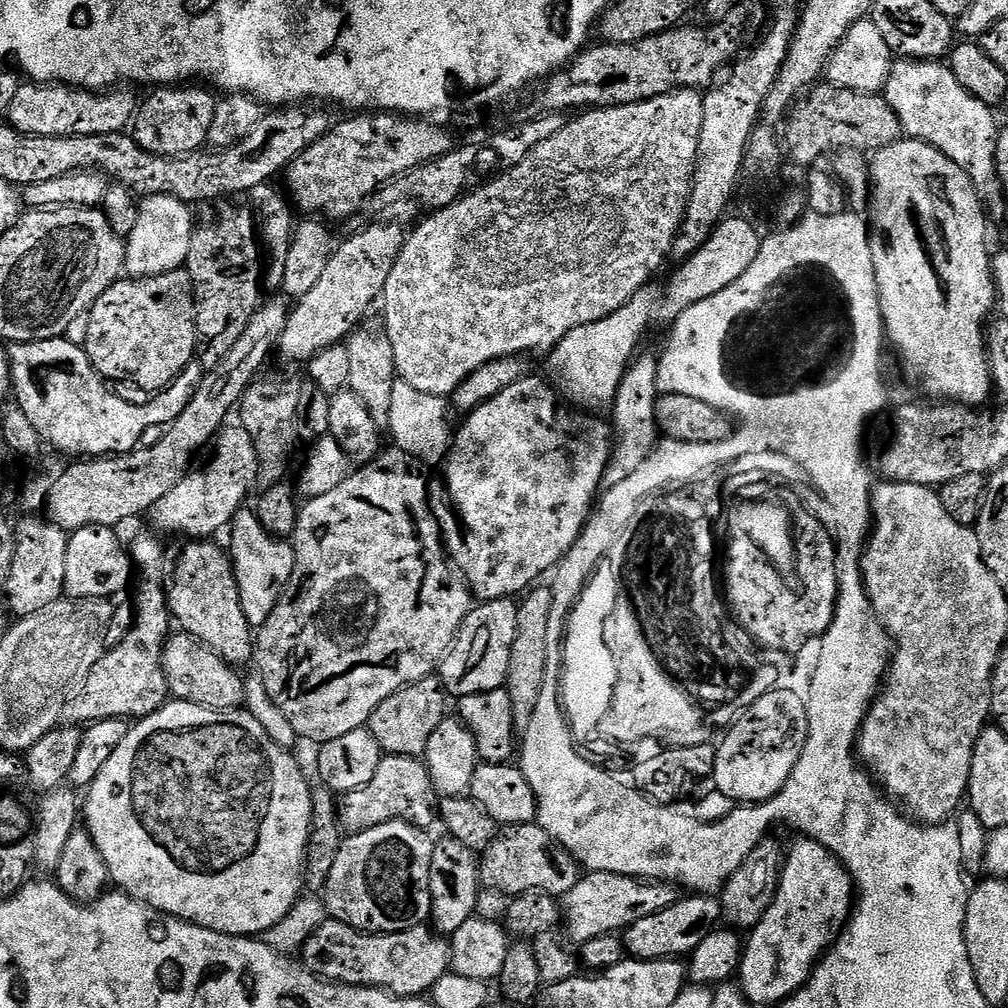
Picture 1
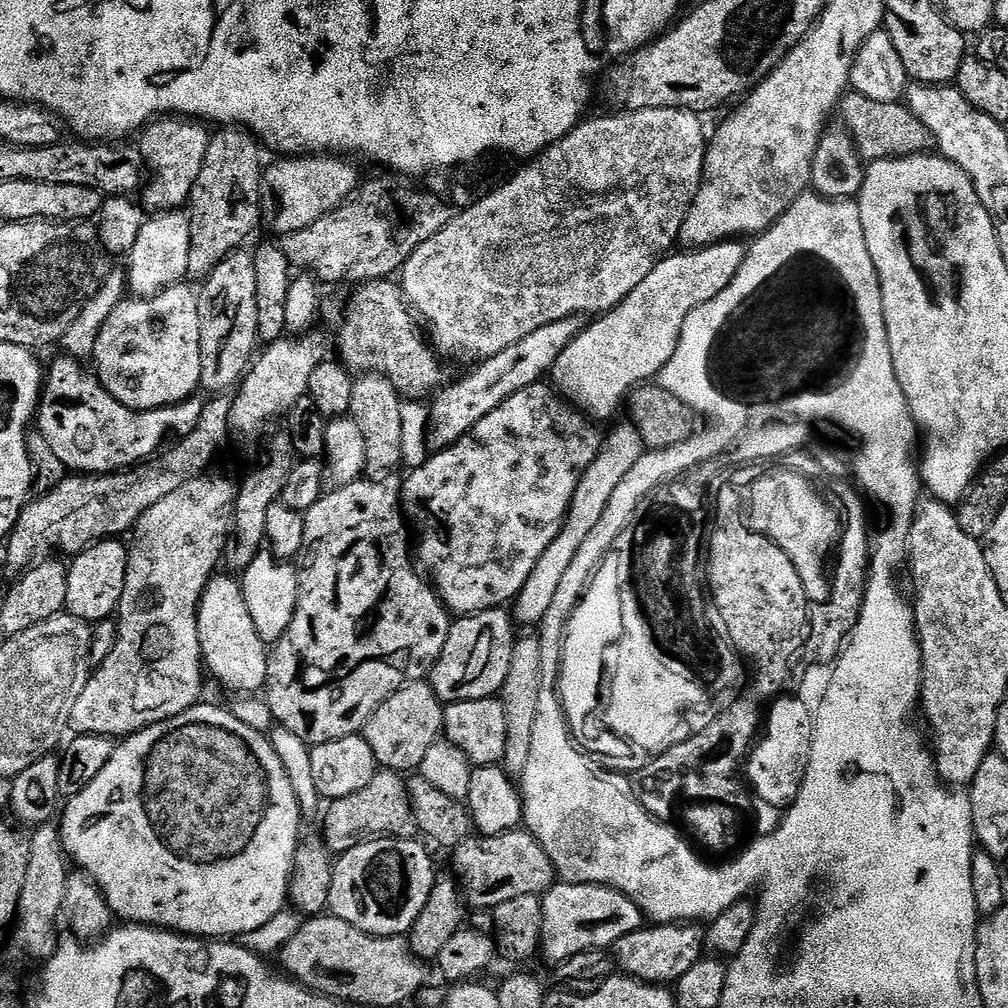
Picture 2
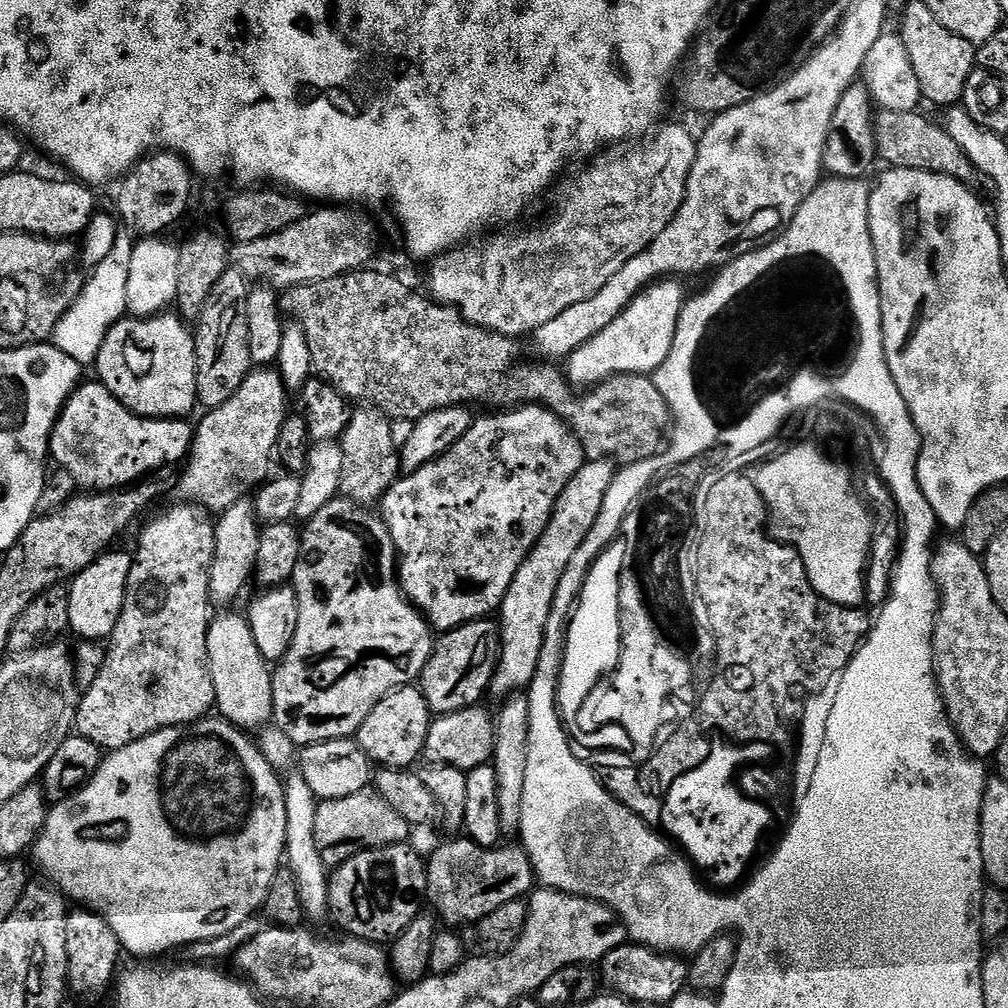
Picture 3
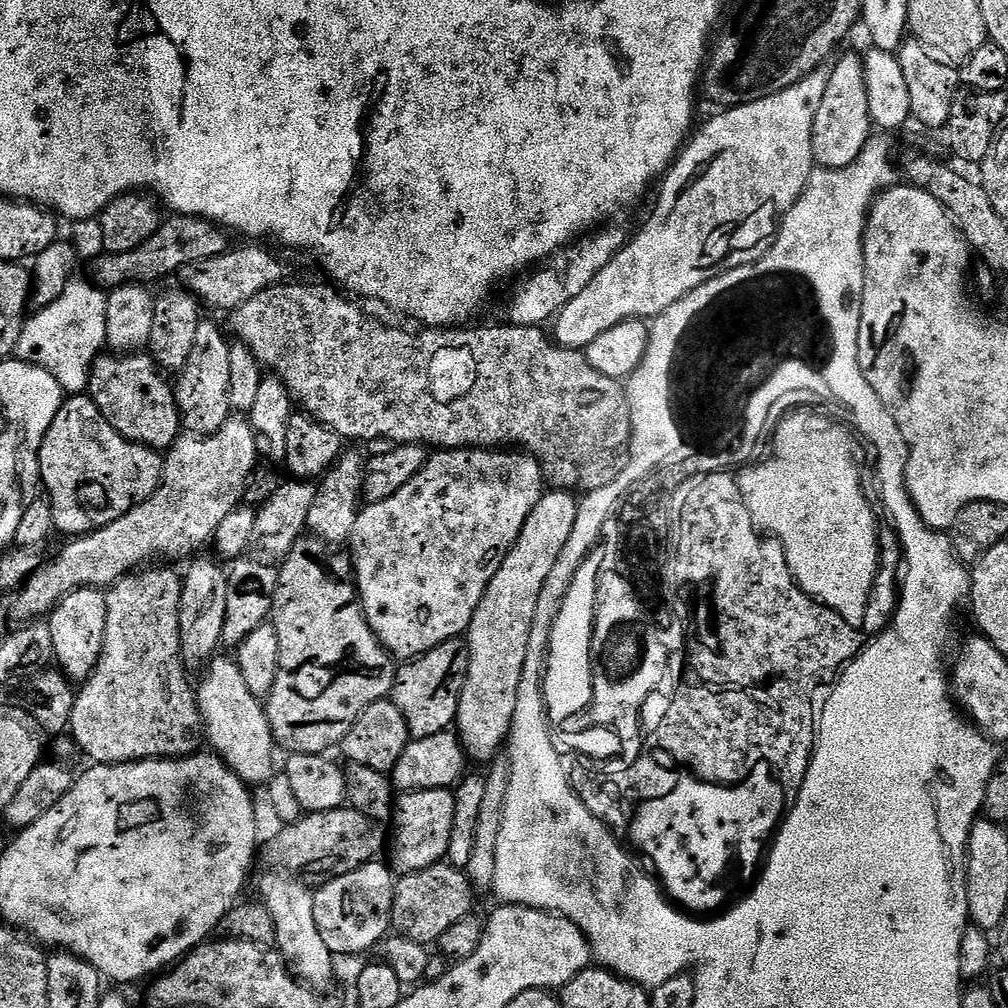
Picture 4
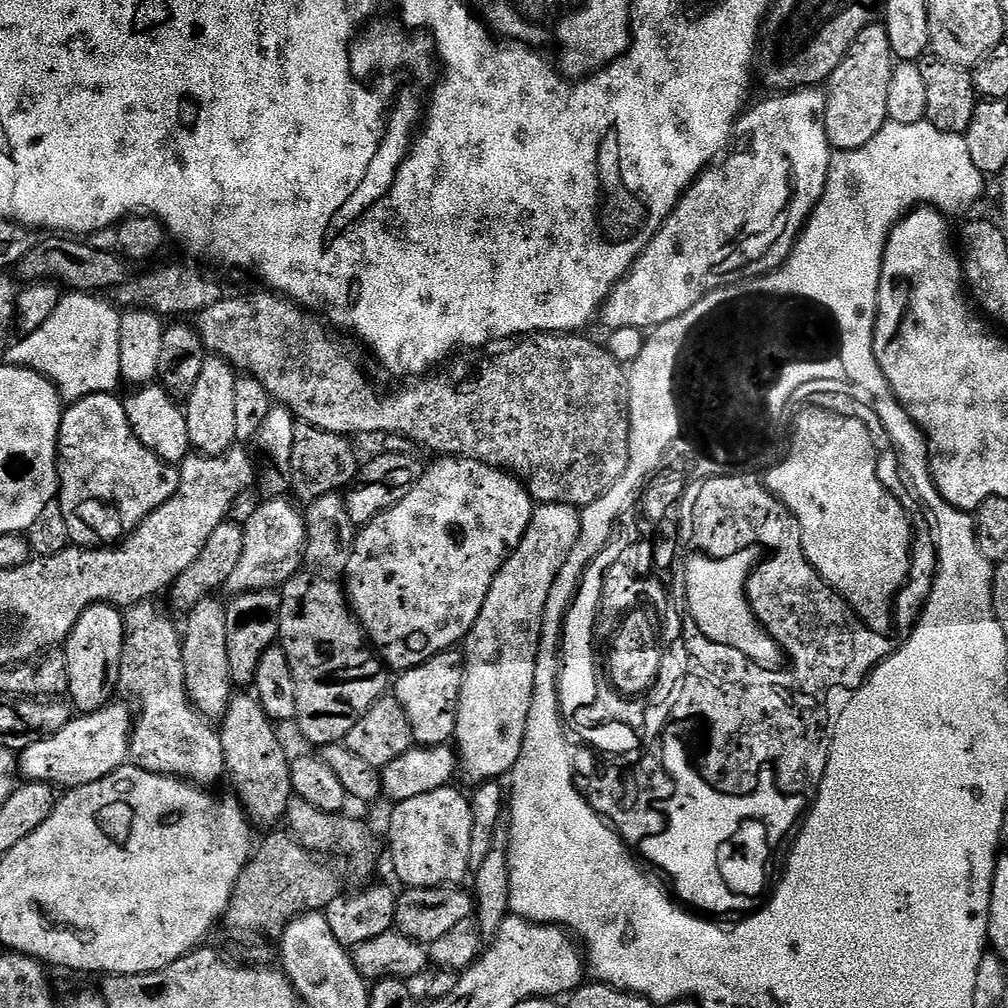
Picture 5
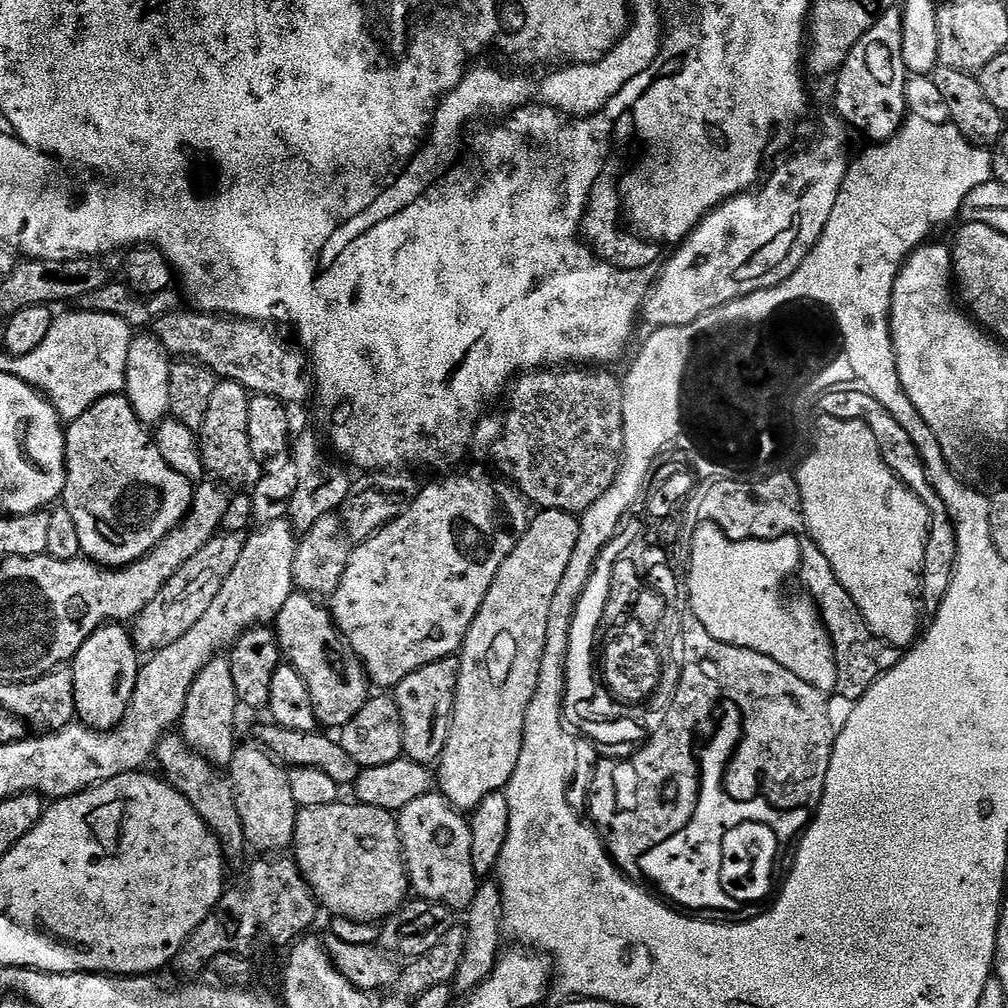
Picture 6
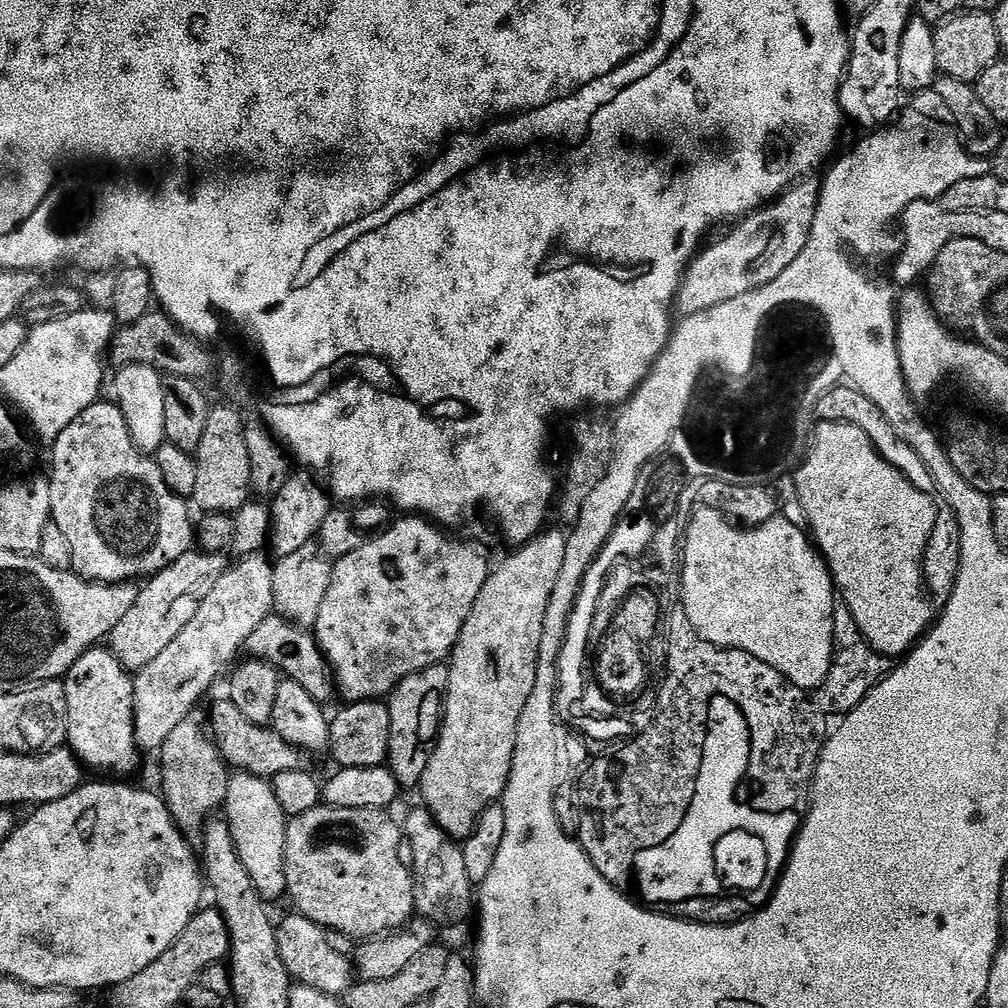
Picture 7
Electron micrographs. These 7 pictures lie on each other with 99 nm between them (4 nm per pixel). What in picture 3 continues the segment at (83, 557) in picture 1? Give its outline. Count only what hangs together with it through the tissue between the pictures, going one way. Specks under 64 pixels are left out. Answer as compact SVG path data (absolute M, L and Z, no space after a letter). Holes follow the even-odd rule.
M105 550L97 560L90 562L90 566L86 566L78 575L71 577L72 588L67 589L66 621L68 620L69 626L77 632L80 640L107 641L114 626L118 626L118 618L122 614L126 598L128 575L132 569L132 556L116 551Z

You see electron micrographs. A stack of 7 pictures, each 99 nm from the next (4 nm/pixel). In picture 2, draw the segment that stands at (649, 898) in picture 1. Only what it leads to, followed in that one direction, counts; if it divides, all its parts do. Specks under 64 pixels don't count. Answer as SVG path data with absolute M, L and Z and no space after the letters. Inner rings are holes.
M557 882L543 893L540 952L552 966L569 960L574 954L611 949L618 938L626 938L645 923L640 907L613 888L601 884L566 884Z

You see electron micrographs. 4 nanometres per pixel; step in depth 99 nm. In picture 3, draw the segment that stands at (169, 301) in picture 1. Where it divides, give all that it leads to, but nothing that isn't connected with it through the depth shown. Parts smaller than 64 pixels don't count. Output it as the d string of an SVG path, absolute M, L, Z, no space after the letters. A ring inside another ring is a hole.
M159 314L145 316L143 318L125 318L118 320L116 325L106 334L106 338L102 342L102 350L98 350L94 365L94 371L96 371L95 379L103 384L106 390L110 390L110 394L114 394L114 398L118 398L118 402L122 402L122 406L129 408L136 416L145 416L151 420L170 420L173 418L191 417L192 407L198 404L198 397L196 395L196 338L193 329L179 315L168 315Z

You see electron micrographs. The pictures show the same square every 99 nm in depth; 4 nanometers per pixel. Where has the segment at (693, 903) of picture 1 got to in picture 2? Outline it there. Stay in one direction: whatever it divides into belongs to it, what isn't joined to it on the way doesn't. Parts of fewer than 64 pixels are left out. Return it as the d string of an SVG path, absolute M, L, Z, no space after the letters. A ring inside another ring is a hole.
M681 922L679 924L652 924L651 926L642 926L626 938L618 938L618 942L613 944L610 949L610 955L614 961L615 967L625 976L640 980L643 984L656 984L663 986L675 985L677 980L682 978L682 974L687 974L705 955L704 946L704 928L696 922Z

